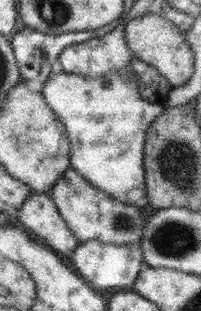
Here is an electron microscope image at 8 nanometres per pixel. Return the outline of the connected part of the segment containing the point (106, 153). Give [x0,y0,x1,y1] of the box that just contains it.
[41,71,165,207]

